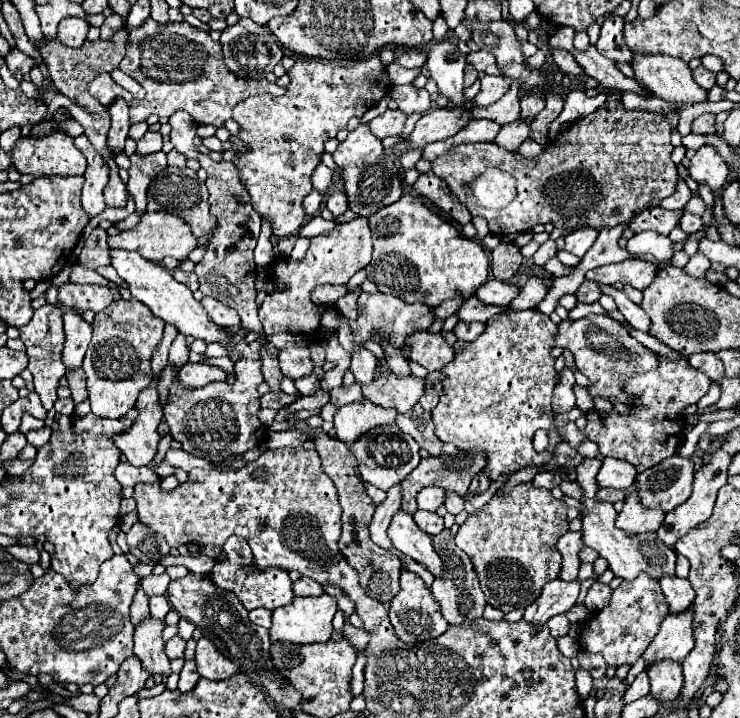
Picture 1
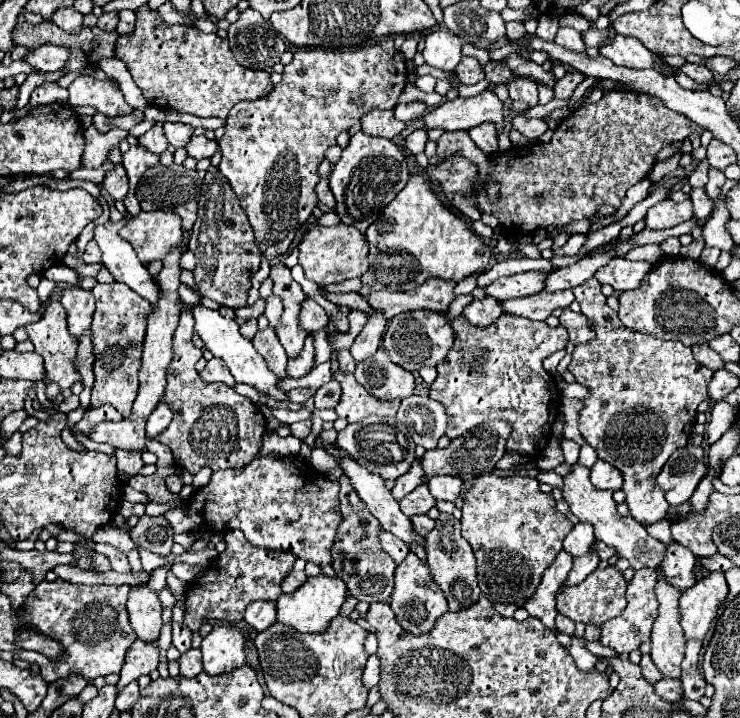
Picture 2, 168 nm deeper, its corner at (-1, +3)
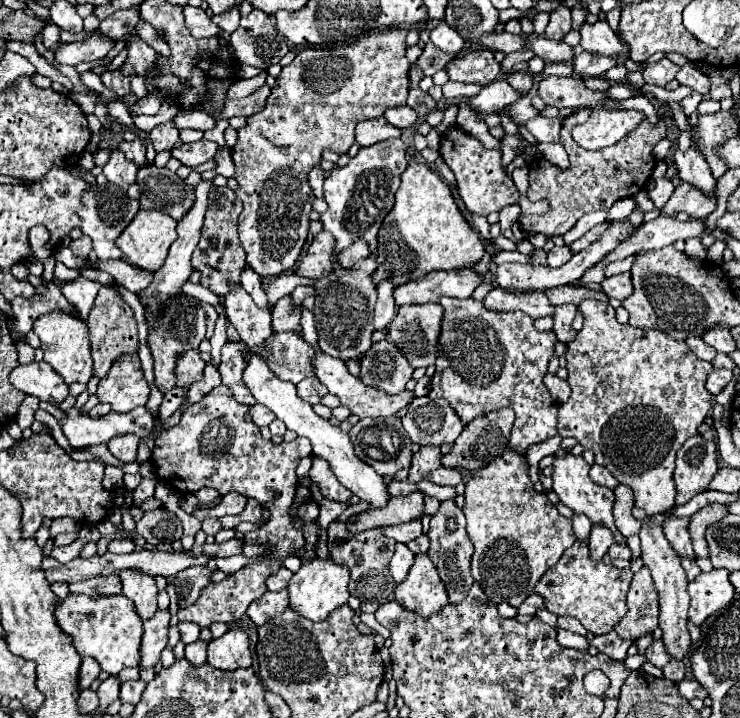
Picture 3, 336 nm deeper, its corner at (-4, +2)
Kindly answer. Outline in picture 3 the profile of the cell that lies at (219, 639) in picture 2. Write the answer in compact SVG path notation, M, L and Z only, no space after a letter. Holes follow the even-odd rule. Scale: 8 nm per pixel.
M230 628L222 638L214 638L208 644L208 664L218 670L238 670L252 664L248 648L248 634L240 628Z

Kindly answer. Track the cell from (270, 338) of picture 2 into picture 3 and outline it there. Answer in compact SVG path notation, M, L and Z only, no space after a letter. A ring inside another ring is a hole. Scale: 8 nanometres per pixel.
M230 284L224 308L228 320L238 330L240 340L256 350L264 350L264 340L272 336L270 312L258 308L240 284Z

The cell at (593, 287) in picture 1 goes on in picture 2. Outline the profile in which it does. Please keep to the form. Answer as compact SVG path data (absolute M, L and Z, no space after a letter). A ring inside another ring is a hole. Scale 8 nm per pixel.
M587 279L585 283L577 285L573 289L575 299L581 305L583 315L589 317L597 337L587 345L577 345L573 351L573 361L569 363L569 371L573 373L575 381L581 385L587 385L591 389L591 397L583 401L581 419L579 419L579 431L585 437L585 441L597 451L599 459L609 461L617 469L621 469L625 481L623 491L627 495L627 507L629 515L637 519L639 523L653 525L661 519L665 519L669 503L665 499L665 491L661 491L655 483L657 471L665 465L665 461L671 457L671 453L683 445L687 445L687 439L695 425L697 405L709 397L707 387L709 379L713 377L713 371L699 365L693 359L693 353L689 347L677 341L661 341L653 339L651 335L641 335L637 331L629 331L617 317L617 311L609 309L605 303L605 295L601 293L601 283L597 279Z

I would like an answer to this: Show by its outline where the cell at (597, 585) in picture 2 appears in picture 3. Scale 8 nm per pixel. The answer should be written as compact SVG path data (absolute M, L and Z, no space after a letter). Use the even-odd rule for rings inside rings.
M576 540L568 550L564 550L562 558L544 572L544 576L534 586L534 594L544 598L544 606L556 616L574 616L582 622L582 626L592 634L606 634L614 630L614 626L628 612L626 592L630 588L632 570L620 570L612 564L594 562L588 550L578 550L578 544L588 544Z

